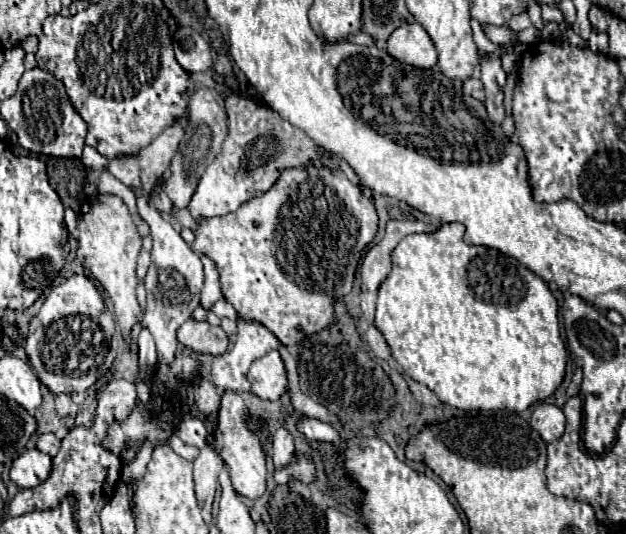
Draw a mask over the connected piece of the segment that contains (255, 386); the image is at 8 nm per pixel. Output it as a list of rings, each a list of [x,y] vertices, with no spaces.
[[[269,351],[261,359],[253,361],[247,379],[255,397],[263,401],[277,401],[287,391],[287,375],[279,351]]]

